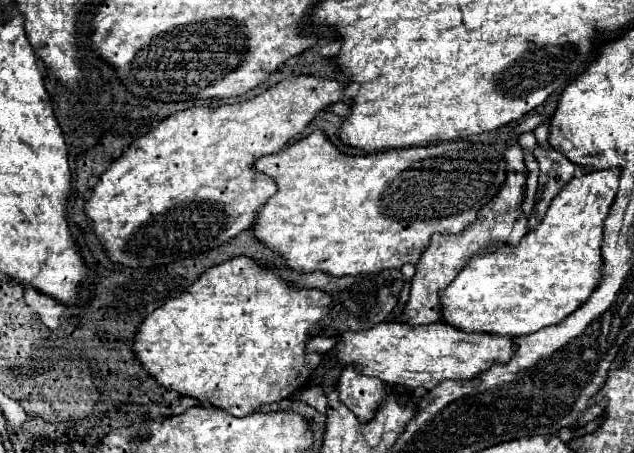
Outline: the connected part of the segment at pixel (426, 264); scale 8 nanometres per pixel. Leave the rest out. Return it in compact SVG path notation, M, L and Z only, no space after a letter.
M509 172L507 182L499 190L499 194L485 204L477 212L477 220L467 226L459 234L435 234L427 252L421 256L421 260L415 266L415 276L411 280L411 294L409 302L403 310L403 324L419 326L427 322L439 322L441 320L441 298L439 292L445 290L457 274L469 264L473 256L481 252L483 246L517 246L521 238L527 234L527 218L521 212L521 196L523 196L523 184L525 184L525 172Z

